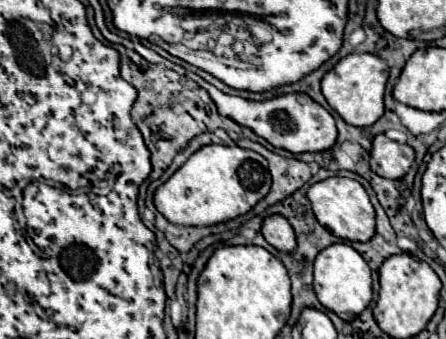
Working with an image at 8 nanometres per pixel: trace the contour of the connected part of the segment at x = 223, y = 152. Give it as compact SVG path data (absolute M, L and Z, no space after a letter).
M207 145L193 153L155 193L155 207L173 225L207 227L251 211L271 187L267 159L255 151L227 145Z

